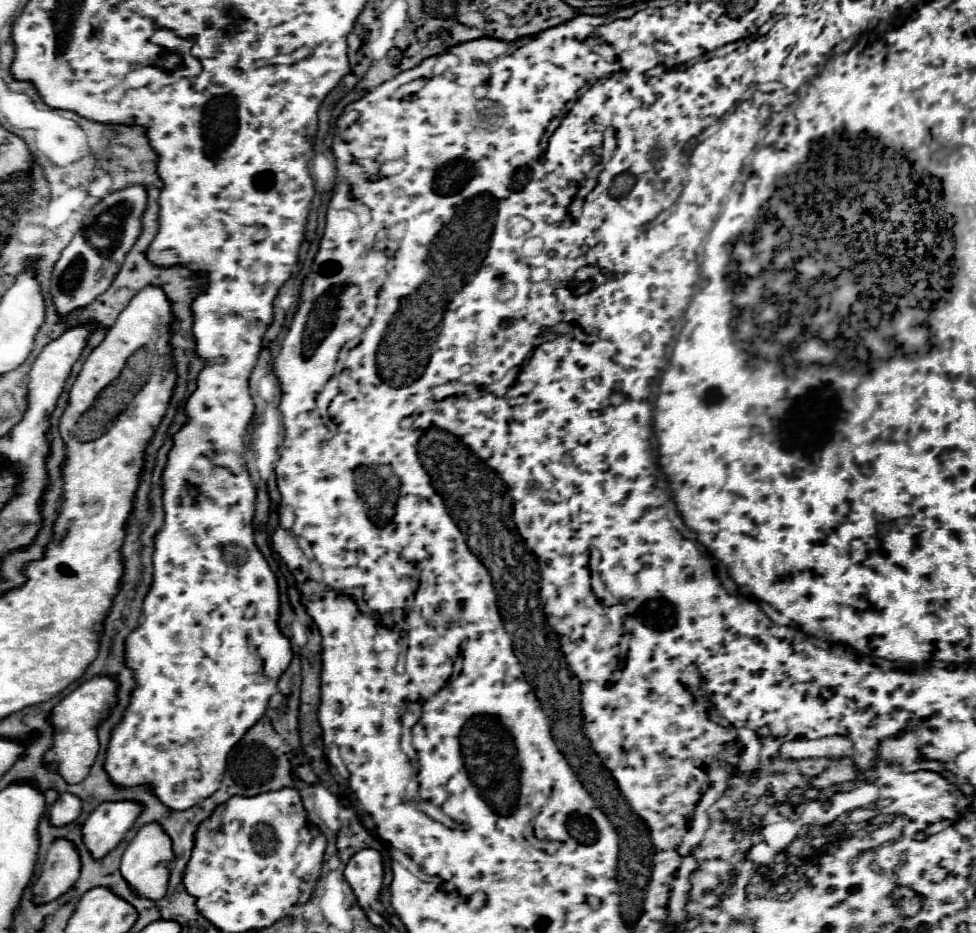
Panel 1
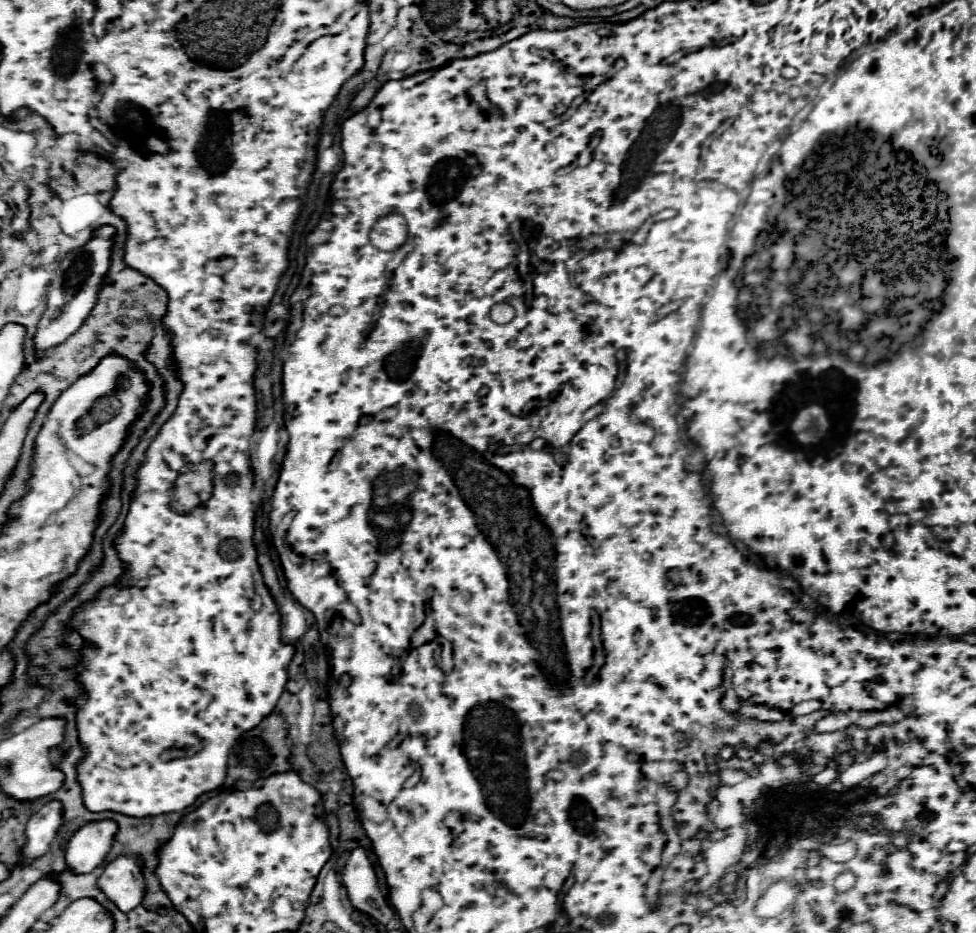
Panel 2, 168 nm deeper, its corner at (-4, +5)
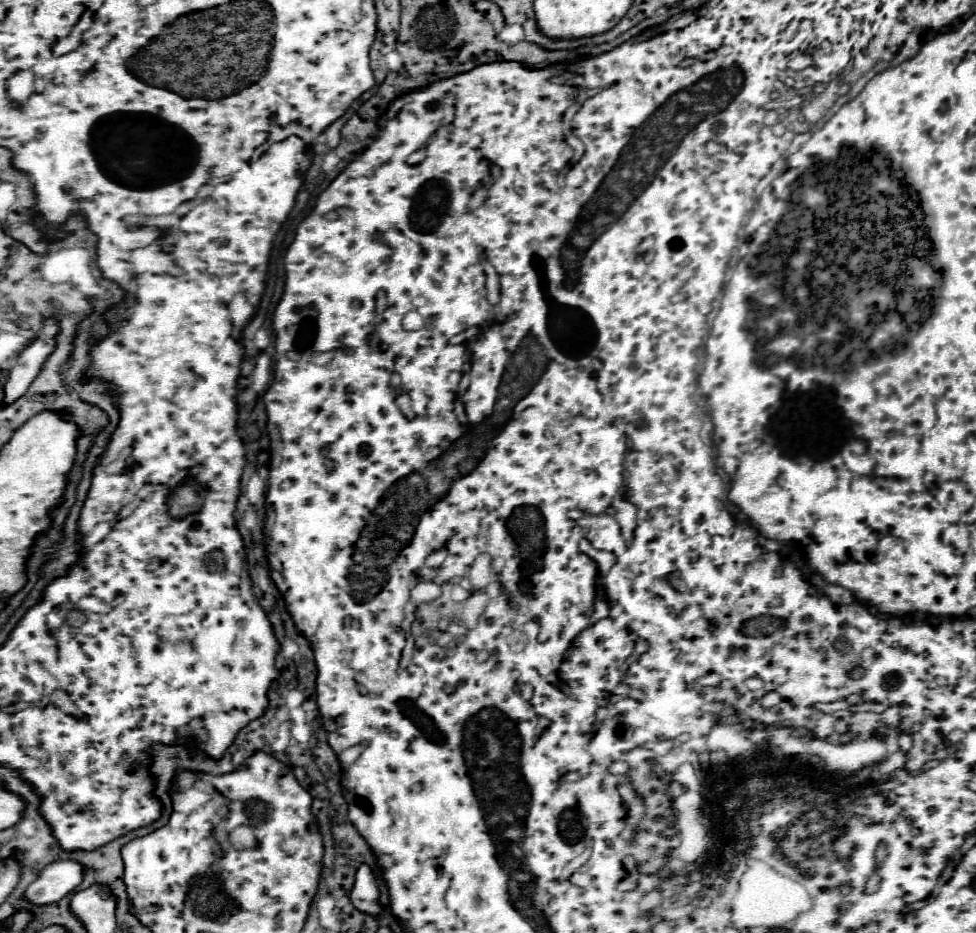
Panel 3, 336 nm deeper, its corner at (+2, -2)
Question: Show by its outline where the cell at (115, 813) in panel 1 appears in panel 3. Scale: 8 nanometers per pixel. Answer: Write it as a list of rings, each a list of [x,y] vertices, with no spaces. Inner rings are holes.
[[[57,860],[29,884],[23,898],[35,906],[49,906],[65,898],[81,884],[81,864],[73,860]]]

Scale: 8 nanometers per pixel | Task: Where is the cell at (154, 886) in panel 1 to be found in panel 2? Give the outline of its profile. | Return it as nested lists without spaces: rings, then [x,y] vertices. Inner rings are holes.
[[[139,855],[117,857],[99,875],[99,887],[121,911],[135,909],[145,899],[143,859]]]

